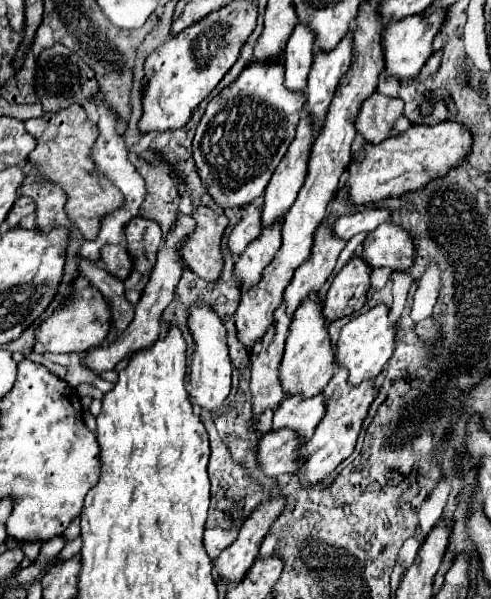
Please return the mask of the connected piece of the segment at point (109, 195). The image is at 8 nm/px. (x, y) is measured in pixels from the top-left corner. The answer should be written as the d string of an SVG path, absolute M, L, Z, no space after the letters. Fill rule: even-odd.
M70 105L68 109L28 119L26 129L38 141L36 149L28 157L28 163L38 171L40 181L54 183L66 193L68 219L86 239L94 239L98 235L100 219L124 203L122 193L104 175L96 173L96 167L88 157L98 137L98 127L86 117L80 105Z

